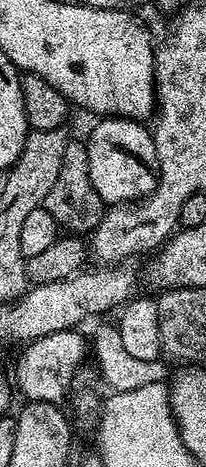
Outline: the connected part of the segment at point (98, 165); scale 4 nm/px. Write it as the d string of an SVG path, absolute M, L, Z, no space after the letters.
M108 116L100 119L98 123L92 130L91 137L86 137L85 140L89 158L89 182L93 182L93 190L97 190L97 194L107 206L134 204L147 199L159 181L159 163L152 129L146 123L127 120L123 116Z

